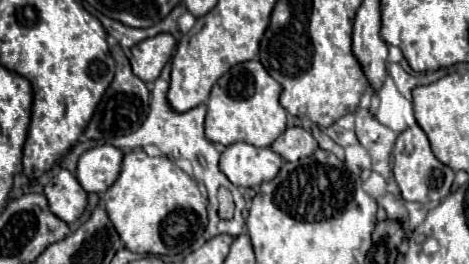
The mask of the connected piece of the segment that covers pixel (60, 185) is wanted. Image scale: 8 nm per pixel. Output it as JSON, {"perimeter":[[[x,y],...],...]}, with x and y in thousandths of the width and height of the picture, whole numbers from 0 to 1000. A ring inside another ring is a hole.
{"perimeter":[[[128,640],[94,701],[94,731],[102,746],[111,807],[141,845],[162,837],[188,777],[188,731],[145,640]]]}

